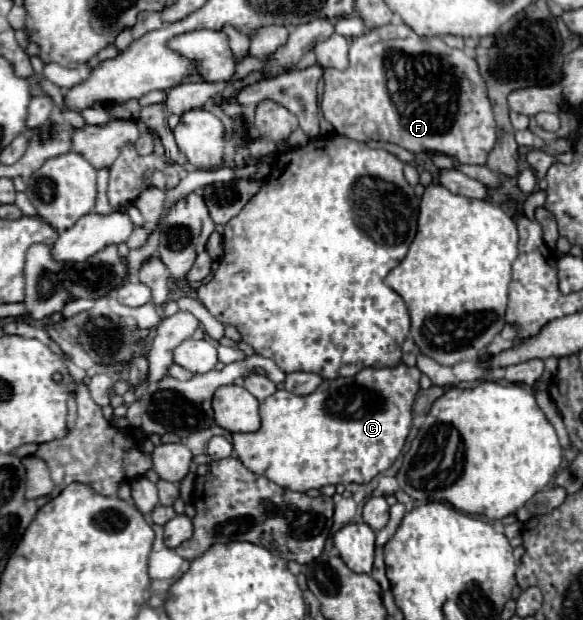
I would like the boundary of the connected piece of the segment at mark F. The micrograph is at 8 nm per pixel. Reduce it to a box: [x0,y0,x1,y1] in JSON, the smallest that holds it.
[320,24,496,164]

